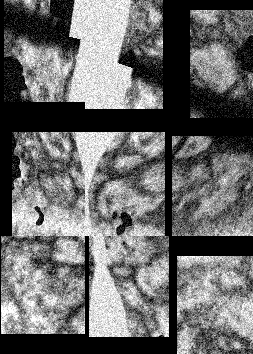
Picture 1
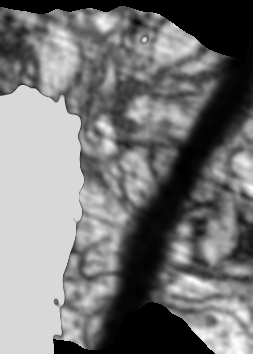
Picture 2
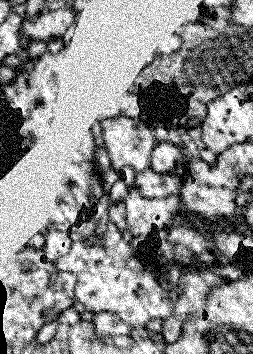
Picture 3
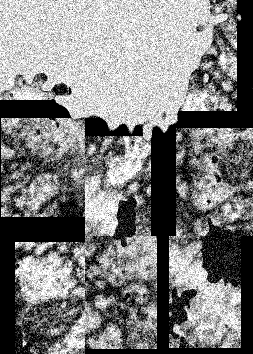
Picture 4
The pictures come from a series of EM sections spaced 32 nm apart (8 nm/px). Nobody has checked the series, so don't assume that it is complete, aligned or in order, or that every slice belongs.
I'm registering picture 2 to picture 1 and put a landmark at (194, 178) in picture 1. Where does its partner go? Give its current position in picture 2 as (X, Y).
(165, 147)

